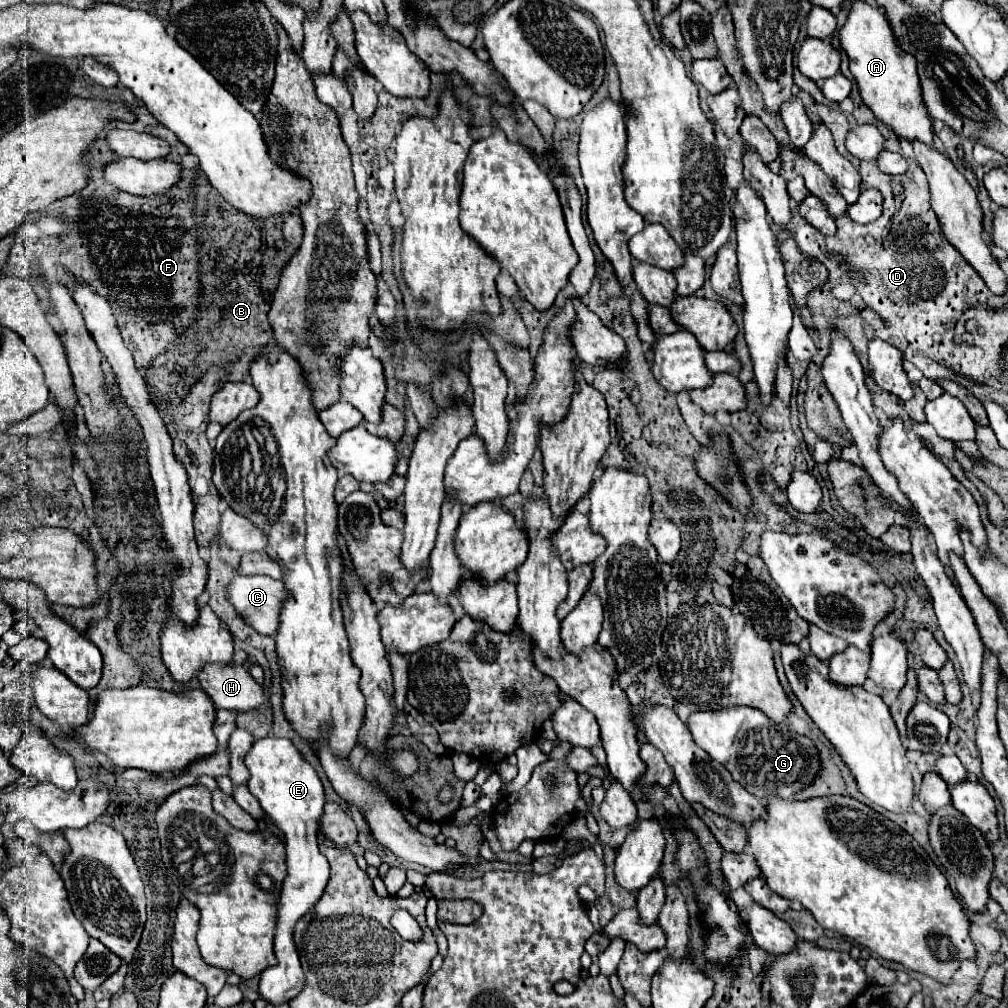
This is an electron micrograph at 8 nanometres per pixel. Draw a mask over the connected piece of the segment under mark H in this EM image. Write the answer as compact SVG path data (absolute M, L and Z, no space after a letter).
M206 664L198 674L202 690L214 700L216 708L246 712L264 702L260 684L242 666Z

